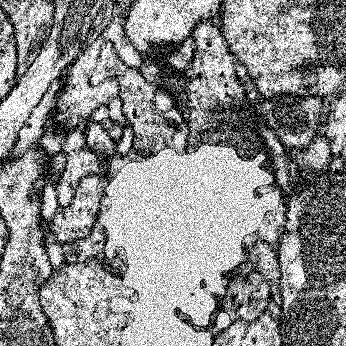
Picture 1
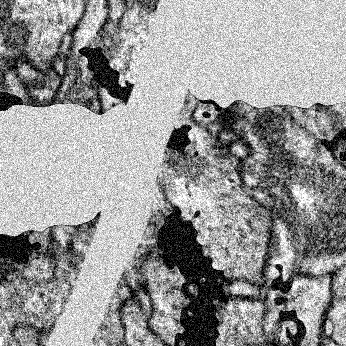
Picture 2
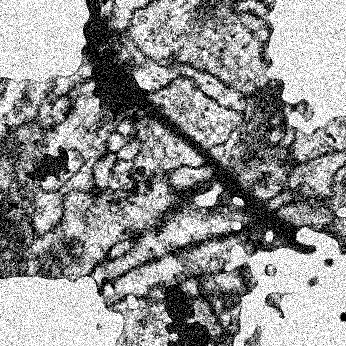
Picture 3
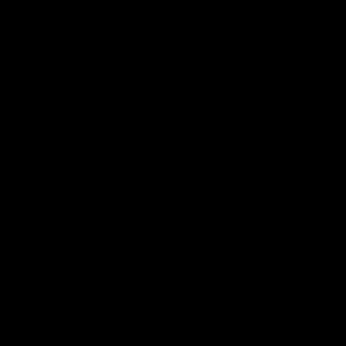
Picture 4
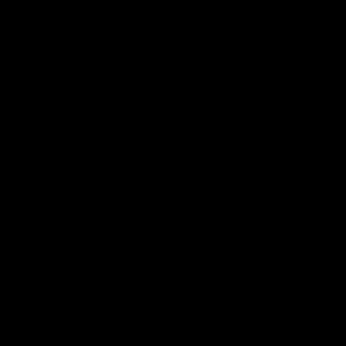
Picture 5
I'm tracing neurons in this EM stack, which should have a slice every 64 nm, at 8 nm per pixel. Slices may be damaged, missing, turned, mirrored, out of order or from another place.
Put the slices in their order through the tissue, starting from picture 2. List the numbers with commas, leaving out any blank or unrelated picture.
2, 3, 1

